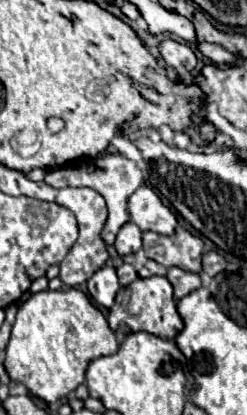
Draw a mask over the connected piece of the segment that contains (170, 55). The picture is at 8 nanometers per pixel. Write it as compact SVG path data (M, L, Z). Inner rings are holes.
M162 41L160 55L166 61L166 65L170 65L178 75L186 75L194 71L198 63L192 47L186 43L178 43L178 41Z

